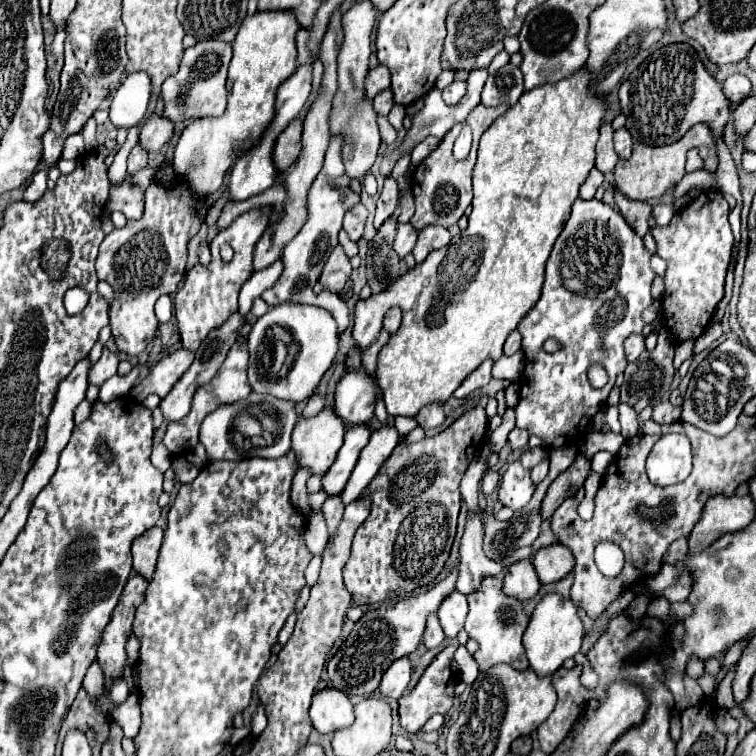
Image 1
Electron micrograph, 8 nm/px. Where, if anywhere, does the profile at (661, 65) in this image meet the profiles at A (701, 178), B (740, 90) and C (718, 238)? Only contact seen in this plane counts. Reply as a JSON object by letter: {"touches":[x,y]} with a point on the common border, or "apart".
{"A":{"touches":[714,179]},"B":{"touches":[725,94]},"C":{"touches":[719,190]}}

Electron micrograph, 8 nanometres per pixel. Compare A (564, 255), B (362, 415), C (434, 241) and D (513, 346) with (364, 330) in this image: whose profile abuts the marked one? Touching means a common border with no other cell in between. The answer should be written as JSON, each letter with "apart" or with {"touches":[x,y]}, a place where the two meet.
{"A":{"touches":[545,264]},"B":{"touches":[377,385]},"C":{"touches":[434,249]},"D":{"touches":[505,339]}}

